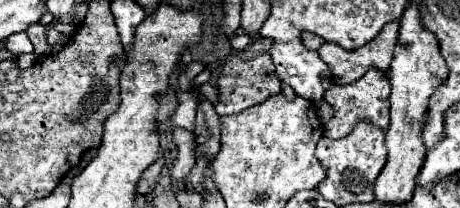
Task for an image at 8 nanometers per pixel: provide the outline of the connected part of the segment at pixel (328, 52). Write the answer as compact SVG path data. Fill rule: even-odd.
M393 21L385 25L375 39L371 39L367 45L355 51L345 51L337 45L325 43L319 49L319 55L333 71L335 83L339 85L353 83L355 79L365 75L367 69L371 67L377 67L381 71L389 69L389 63L393 59L393 47L397 43L397 33L399 33L399 21Z

